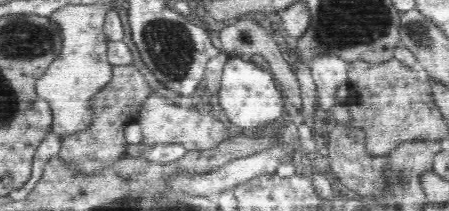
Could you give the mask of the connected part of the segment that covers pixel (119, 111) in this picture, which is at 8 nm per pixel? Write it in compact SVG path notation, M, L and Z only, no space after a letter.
M133 64L113 66L112 80L92 96L90 105L94 111L94 118L90 126L86 130L78 130L74 134L62 137L59 157L66 163L79 164L89 173L98 171L104 164L113 163L115 159L122 157L129 146L123 136L125 126L130 122L138 122L140 107L152 92L144 75Z

